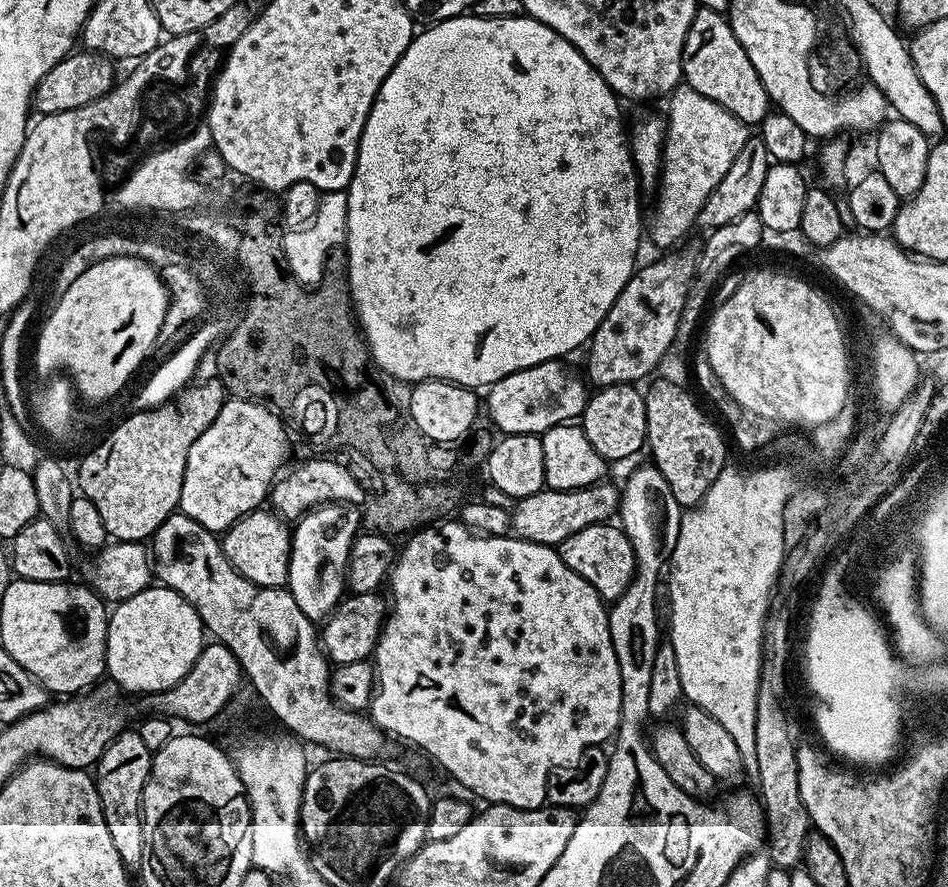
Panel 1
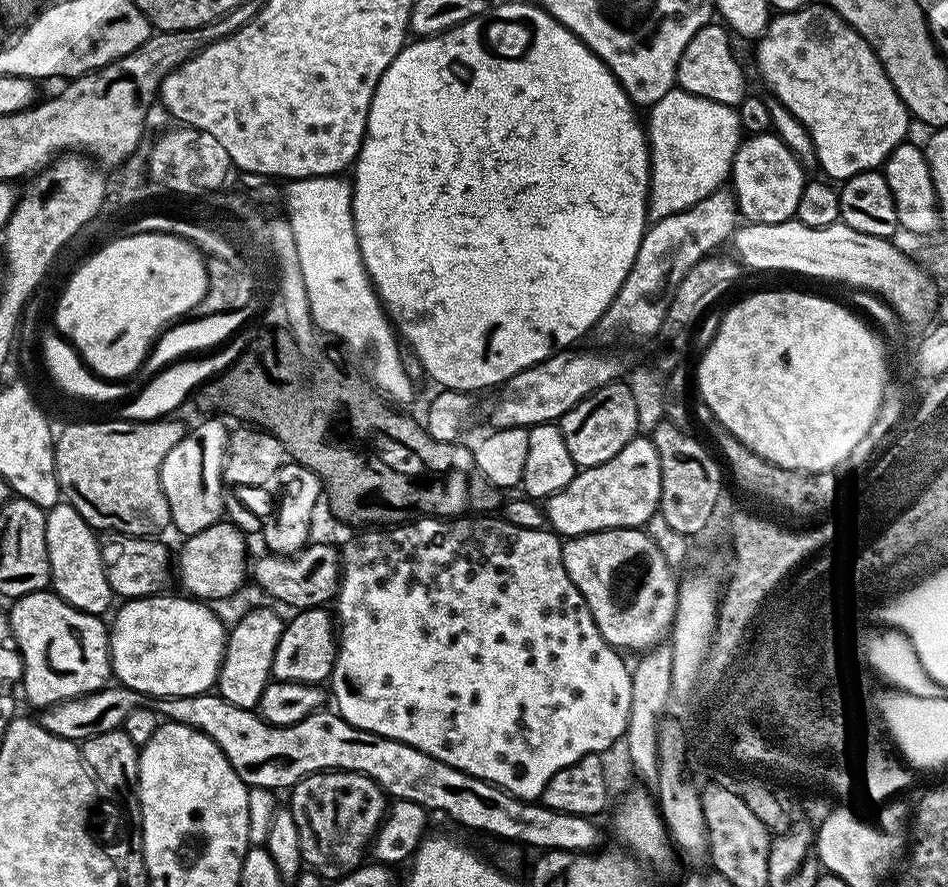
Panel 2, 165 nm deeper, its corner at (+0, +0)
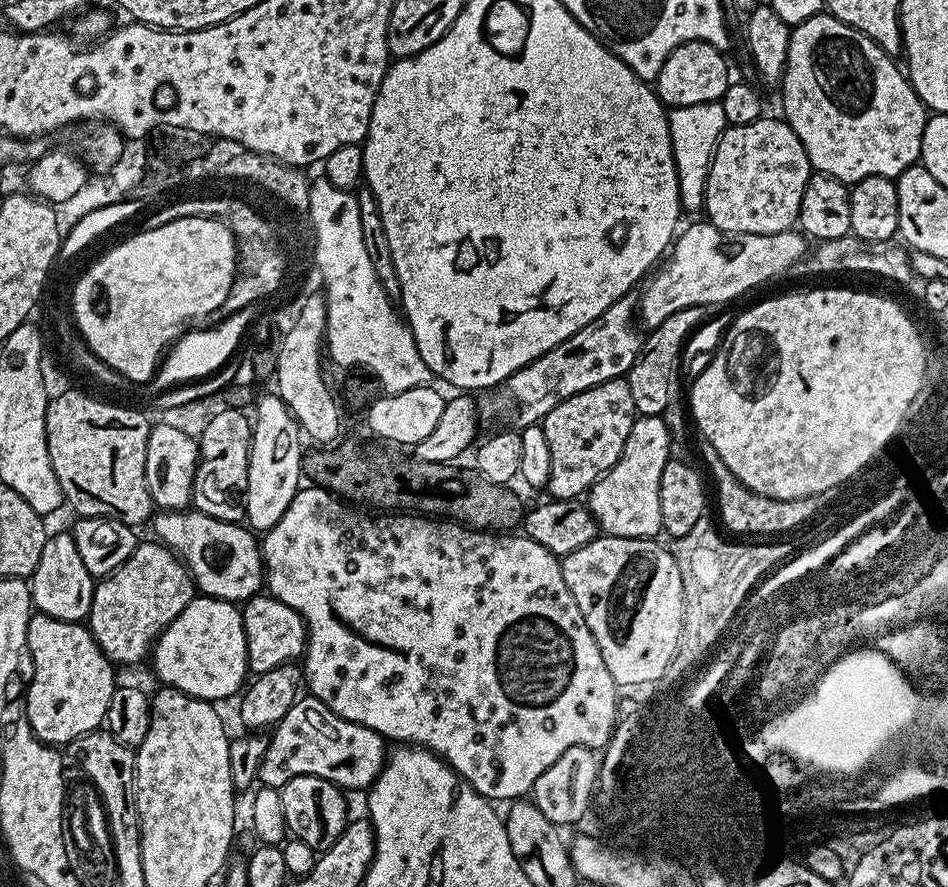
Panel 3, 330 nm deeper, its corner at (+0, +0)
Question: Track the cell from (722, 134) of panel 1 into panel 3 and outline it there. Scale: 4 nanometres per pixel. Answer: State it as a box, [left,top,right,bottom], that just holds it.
[668,102,726,212]

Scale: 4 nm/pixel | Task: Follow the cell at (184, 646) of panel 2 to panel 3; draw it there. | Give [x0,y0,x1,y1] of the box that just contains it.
[151,594,250,702]

